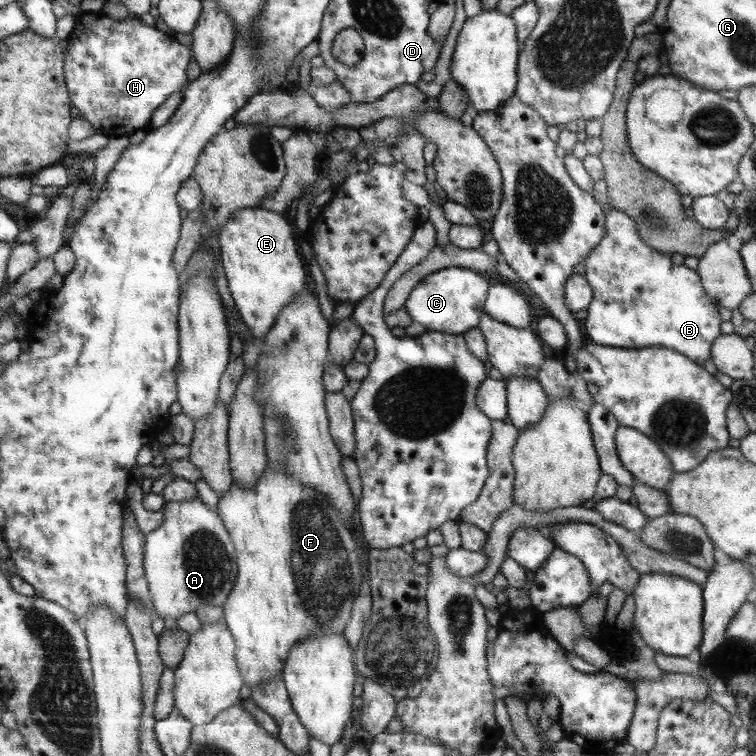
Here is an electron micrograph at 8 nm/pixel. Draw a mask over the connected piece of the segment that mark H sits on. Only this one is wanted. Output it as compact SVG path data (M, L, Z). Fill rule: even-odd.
M100 11L81 12L75 19L73 31L67 38L66 54L66 87L70 90L71 102L78 111L79 118L88 122L95 132L103 136L129 136L135 130L143 128L151 113L171 96L181 92L188 83L185 68L189 64L189 48L169 38L165 32L153 26L147 26L137 17L111 19Z

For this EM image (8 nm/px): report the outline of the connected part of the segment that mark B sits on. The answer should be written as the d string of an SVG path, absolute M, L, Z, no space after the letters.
M613 208L607 210L606 236L591 249L591 253L587 253L587 261L583 264L585 274L582 278L592 289L592 300L586 309L588 316L581 322L585 334L589 336L588 341L597 343L598 346L619 346L625 349L661 346L668 350L677 350L679 354L686 355L699 365L711 356L711 346L721 335L721 318L717 308L709 302L698 271L689 270L684 265L673 268L669 256L643 242L634 219L625 212Z

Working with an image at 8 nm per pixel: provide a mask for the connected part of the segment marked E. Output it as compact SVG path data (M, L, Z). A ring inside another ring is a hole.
M259 207L239 209L221 228L218 246L225 280L238 316L246 323L251 336L262 340L274 326L278 314L285 306L290 305L298 294L302 293L303 286L305 286L305 270L303 270L303 262L295 246L293 230L287 224L285 216L281 218L275 211L263 210Z

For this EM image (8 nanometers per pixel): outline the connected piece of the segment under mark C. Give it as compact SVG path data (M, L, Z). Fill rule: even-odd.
M465 267L443 268L417 282L402 308L412 322L421 324L426 331L462 336L478 326L485 294L488 294L487 280L479 276L479 272L471 272Z

